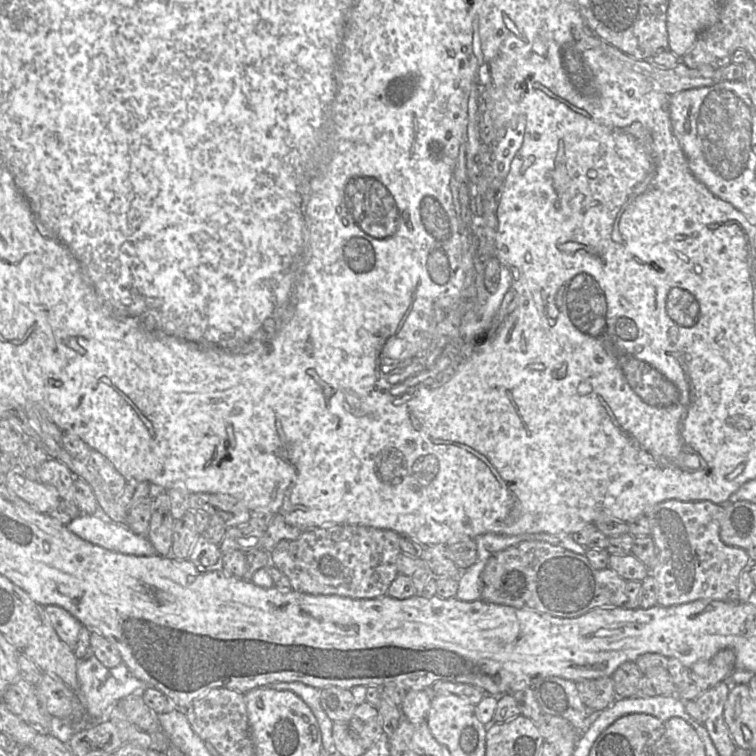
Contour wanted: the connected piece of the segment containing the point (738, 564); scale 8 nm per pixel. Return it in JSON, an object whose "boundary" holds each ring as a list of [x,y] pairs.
{"boundary":[[[670,499],[652,507],[646,514],[655,544],[654,566],[649,575],[657,581],[657,603],[663,607],[697,600],[739,602],[738,579],[751,564],[748,553],[729,546],[720,538],[725,504],[709,500]]]}

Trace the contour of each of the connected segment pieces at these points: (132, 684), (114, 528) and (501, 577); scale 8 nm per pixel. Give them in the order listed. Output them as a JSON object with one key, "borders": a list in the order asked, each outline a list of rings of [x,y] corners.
{"borders":[[[[91,649],[85,653],[84,658],[78,659],[77,680],[77,695],[84,705],[86,716],[81,721],[70,722],[75,732],[109,721],[113,705],[118,700],[132,694],[141,694],[144,690],[150,689],[148,684],[132,675],[124,662],[117,667],[107,668],[92,654]]],[[[94,514],[80,515],[66,528],[78,538],[111,552],[137,557],[157,555],[146,536],[137,535],[125,523],[109,518],[99,518]]],[[[522,541],[495,553],[482,573],[481,599],[561,618],[576,618],[598,607],[624,607],[626,580],[613,569],[595,568],[585,555],[542,541]]]]}

